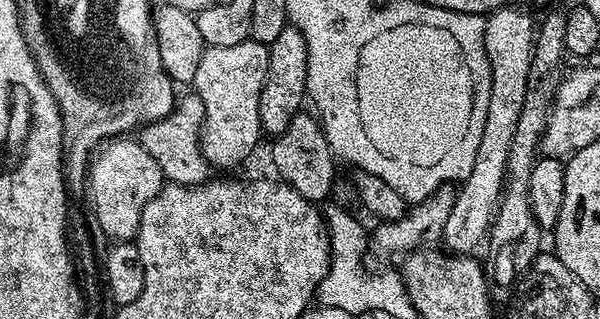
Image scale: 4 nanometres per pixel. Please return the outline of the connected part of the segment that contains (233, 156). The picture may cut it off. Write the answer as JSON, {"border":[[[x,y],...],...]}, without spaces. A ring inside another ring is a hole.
{"border":[[[256,40],[237,42],[237,46],[204,47],[203,57],[197,65],[197,74],[193,81],[193,91],[205,102],[205,114],[208,118],[223,116],[227,112],[227,160],[231,164],[239,164],[259,144],[259,136],[263,132],[263,123],[259,107],[265,88],[265,74],[269,70],[268,45]]]}

